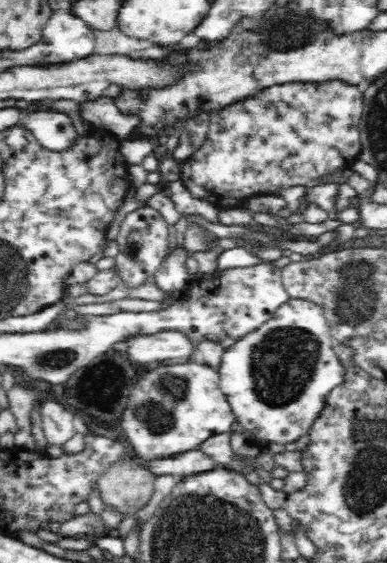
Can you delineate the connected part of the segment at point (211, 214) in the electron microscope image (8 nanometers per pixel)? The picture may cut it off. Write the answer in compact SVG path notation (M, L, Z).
M181 179L170 182L171 201L174 203L178 213L182 215L197 214L212 223L218 223L218 207L205 198L198 198L184 185Z

